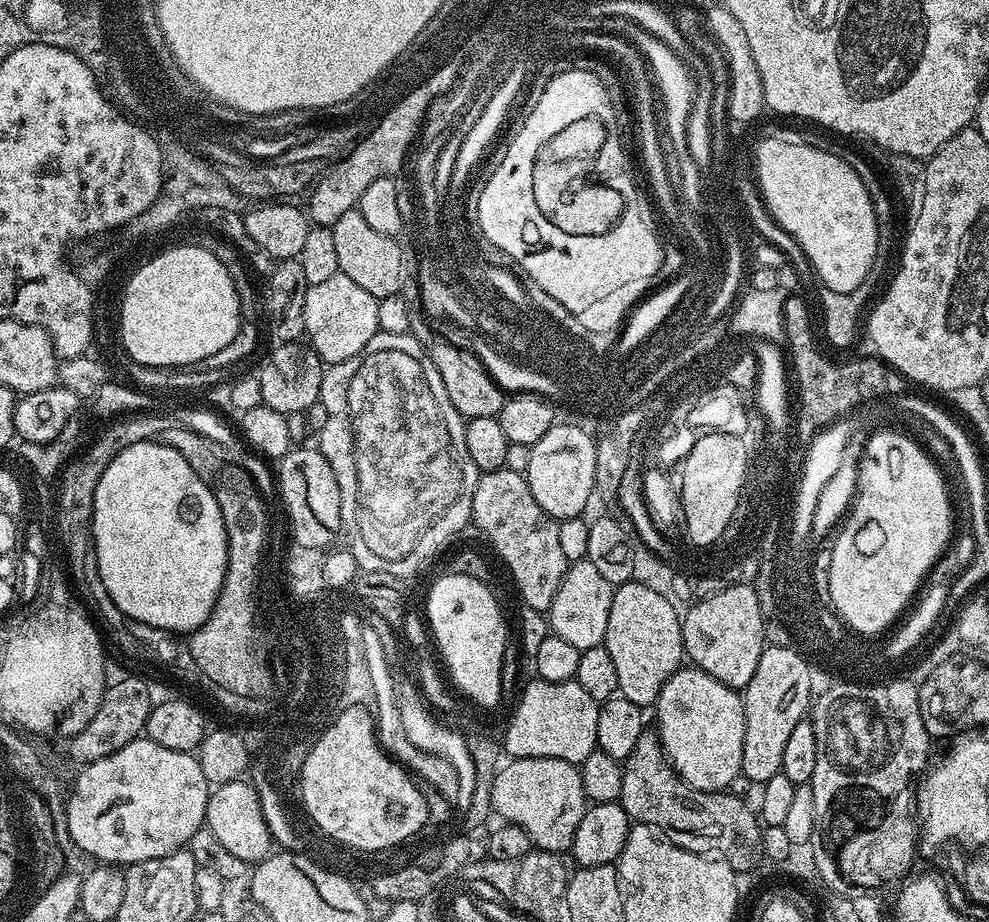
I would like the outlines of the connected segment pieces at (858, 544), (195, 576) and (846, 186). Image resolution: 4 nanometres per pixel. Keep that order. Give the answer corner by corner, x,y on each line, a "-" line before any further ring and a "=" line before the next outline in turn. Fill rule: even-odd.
887,430
868,440
864,448
868,456
860,459
855,497
846,516
848,521
830,545
830,594
836,596
832,607
853,633
864,638
871,638
893,623
892,628
901,619
900,611
911,602
916,591
915,596
921,591
933,565
954,536
954,504
948,501
948,488
935,462
906,435
903,431
=
159,439
140,441
137,445
126,446
109,462
102,478
94,490
94,514
92,515
92,542
96,553
95,571
100,571
100,584
108,591
112,604
129,621
137,620
149,626
160,627
173,634
194,633
210,618
215,610
216,599
222,590
224,575
228,566
228,542
222,510
214,494
194,472
190,462
183,457
181,449
171,443
161,443
=
764,140
757,146
754,159
758,162
760,181
764,183
764,192
768,192
768,204
772,204
772,212
776,212
776,216
780,216
780,220
784,220
784,224
788,224
788,228
792,228
792,232
796,232
796,236
800,236
800,240
804,240
804,248
808,248
808,256
812,256
812,260
816,260
816,268
820,268
820,276
824,276
824,280
828,280
828,284
832,284
832,288
863,289
866,284
864,279
871,274
872,263
876,260
876,251
880,248
880,228
876,225
878,217
870,194
866,190
866,186
862,186
862,178
858,178
855,167
851,163
847,164
842,157
827,152
824,148
815,148
812,144
795,144
792,140

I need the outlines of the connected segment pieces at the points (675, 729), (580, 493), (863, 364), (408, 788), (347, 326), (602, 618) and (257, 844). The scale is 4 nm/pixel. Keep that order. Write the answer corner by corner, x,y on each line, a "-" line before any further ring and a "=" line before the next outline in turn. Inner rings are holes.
695,666
681,667
664,683
654,705
656,711
655,731
660,738
660,745
668,756
672,769
690,786
703,792
723,792
741,775
742,746
746,738
746,718
744,701
735,688
718,682
710,674
=
567,422
553,424
536,444
531,445
530,466
526,473
530,494
534,494
534,502
538,502
553,520
559,522
585,515
584,507
596,491
595,450
591,433
=
789,298
784,306
784,326
785,332
790,335
791,343
787,351
793,356
794,362
803,368
803,380
805,388
806,400
806,416
805,429
808,432
814,428
814,417
820,416
820,420
825,427
832,422
832,416
836,416
836,412
844,412
844,408
848,408
848,404
856,404
856,400
864,400
864,396
872,396
872,392
895,392
896,395
907,393
910,388
909,381
904,379
904,375
891,368
889,364
884,363
879,358
871,358
872,360
852,360
849,364
835,364
832,360
827,360
822,353
816,349
816,342
812,339
812,328
808,322
808,308
800,300
=
350,710
348,715
340,717
340,724
335,724
332,732
324,735
324,740
318,740
318,744
309,750
304,764
298,768
304,808
309,818
321,828
321,833
325,837
340,836
340,845
345,849
354,844
357,848
368,849
370,854
377,854
383,848
396,848
400,836
409,836
412,828
428,823
421,785
411,775
408,777
384,751
376,735
377,725
372,712
364,717
364,711
=
340,271
334,274
334,278
326,278
326,282
308,285
306,290
306,306
304,307
304,330
307,343
316,351
325,365
346,362
346,358
354,358
374,338
374,334
380,331
378,322
378,306
380,301
375,300
362,286
358,286
351,278
346,278
346,274
=
587,558
569,563
568,573
554,594
554,602
546,613
547,627
551,635
570,642
570,646
581,650
603,644
606,622
610,622
610,602
614,586
602,578
602,574
=
247,779
226,782
211,789
204,823
207,828
214,830
214,835
225,844
226,850
231,850
250,866
259,864
274,851
274,841
263,814
260,795

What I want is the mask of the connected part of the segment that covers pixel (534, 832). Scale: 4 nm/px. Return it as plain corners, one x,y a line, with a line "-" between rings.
512,758
494,778
491,790
490,808
501,817
501,821
526,830
533,845
541,852
567,853
572,847
574,830
578,830
578,822
582,822
582,814
586,807
582,778
577,765
558,758

